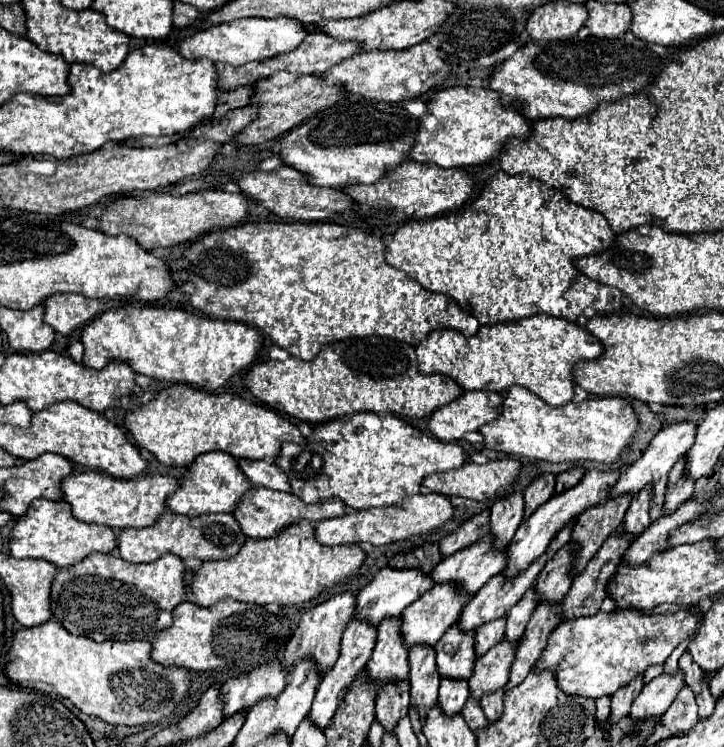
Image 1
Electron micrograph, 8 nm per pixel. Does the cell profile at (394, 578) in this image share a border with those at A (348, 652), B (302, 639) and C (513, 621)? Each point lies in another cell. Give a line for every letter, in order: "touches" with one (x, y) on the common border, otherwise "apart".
A: touches (365, 619)
B: touches (354, 605)
C: apart

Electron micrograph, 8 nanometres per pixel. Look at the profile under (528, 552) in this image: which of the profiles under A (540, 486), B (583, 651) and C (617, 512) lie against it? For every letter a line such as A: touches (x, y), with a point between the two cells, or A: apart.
A: touches (539, 506)
B: apart
C: touches (591, 507)

